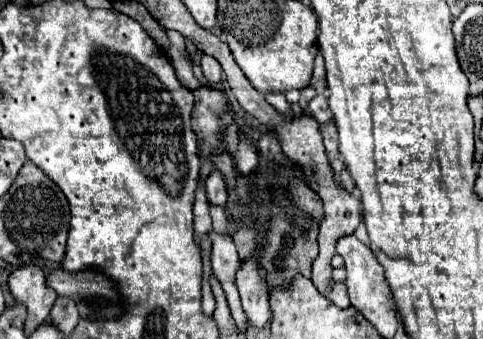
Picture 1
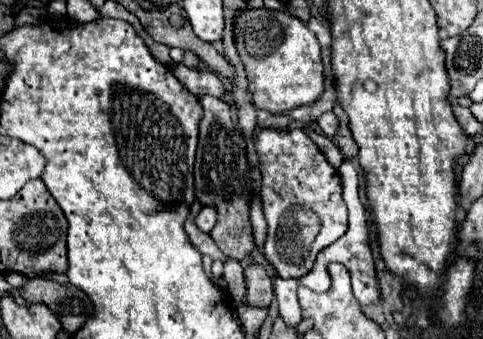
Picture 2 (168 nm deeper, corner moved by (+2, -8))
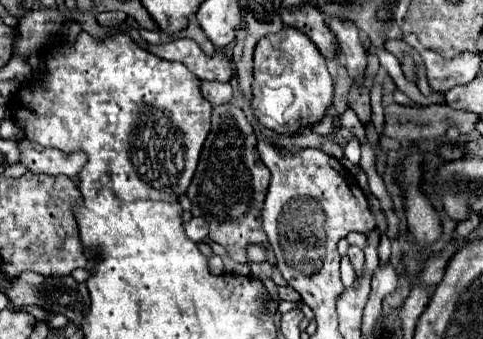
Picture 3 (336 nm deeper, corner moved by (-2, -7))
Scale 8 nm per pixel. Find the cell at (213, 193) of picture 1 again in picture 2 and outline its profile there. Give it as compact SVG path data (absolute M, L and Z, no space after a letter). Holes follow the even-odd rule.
M203 208L199 212L199 216L195 218L195 224L201 232L211 232L211 228L215 226L215 218L217 218L217 212L215 208Z

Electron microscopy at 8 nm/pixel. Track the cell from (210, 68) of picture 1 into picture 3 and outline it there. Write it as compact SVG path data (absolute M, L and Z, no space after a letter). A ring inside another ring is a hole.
M201 81L201 93L203 97L213 105L229 103L233 97L233 87L229 83L213 83L213 81Z

